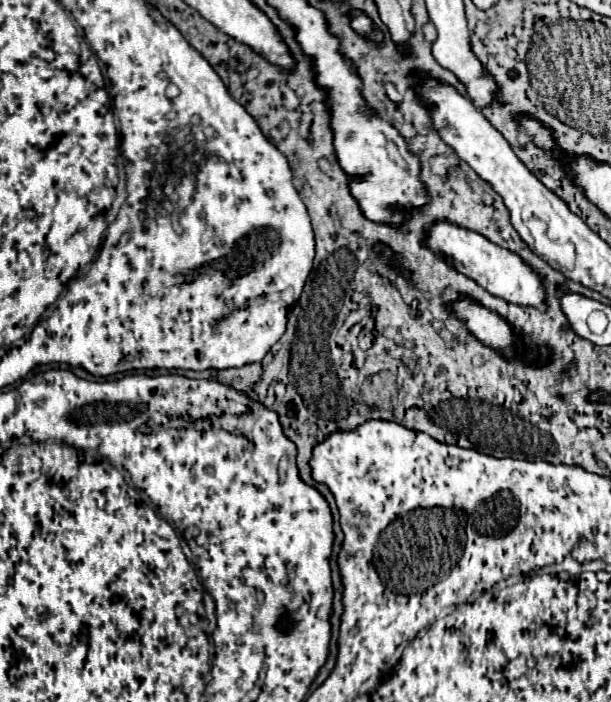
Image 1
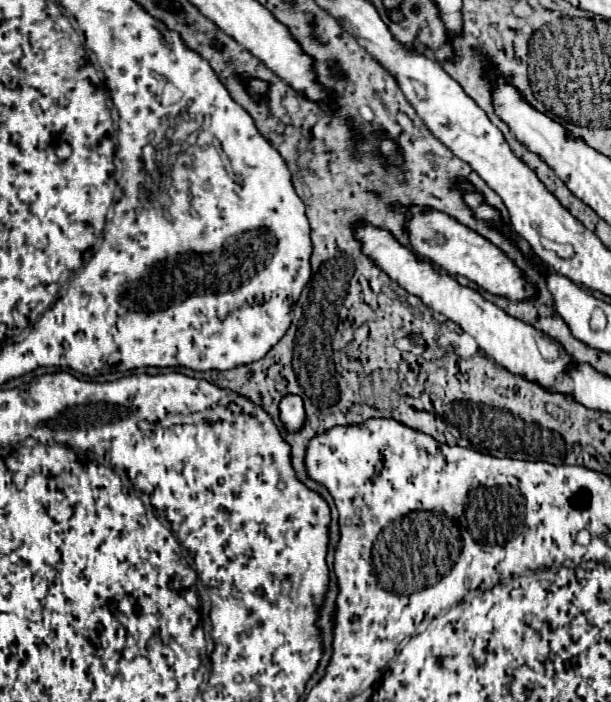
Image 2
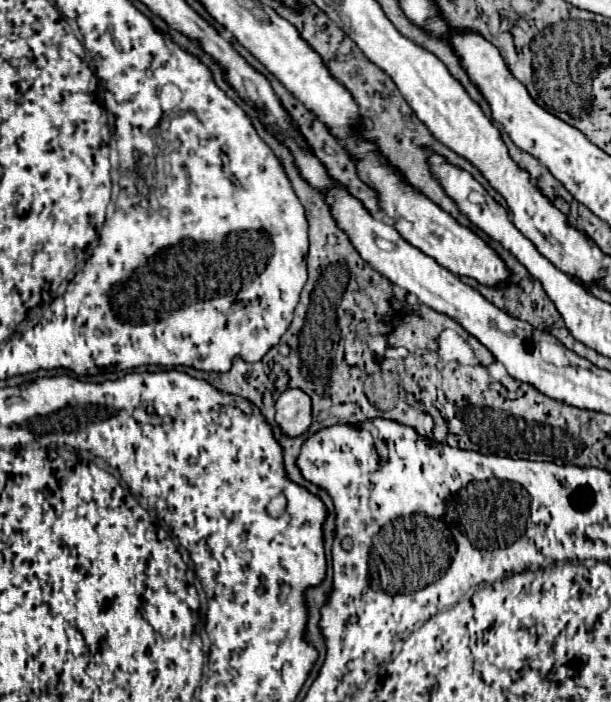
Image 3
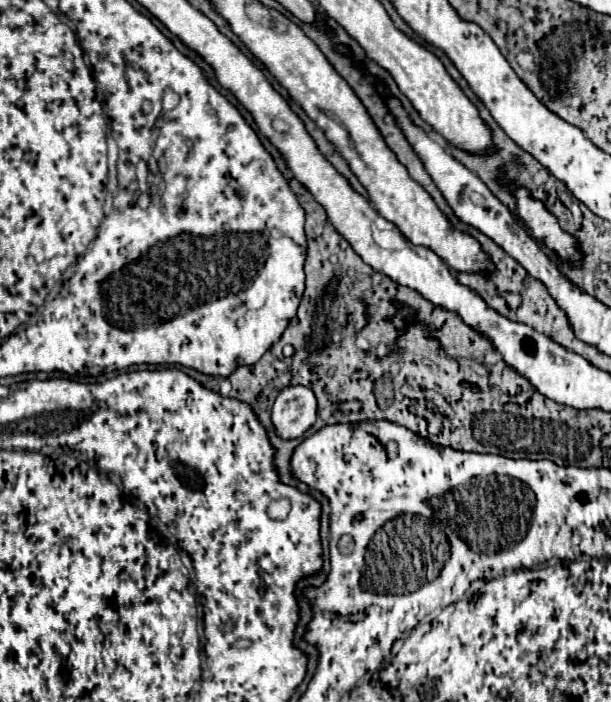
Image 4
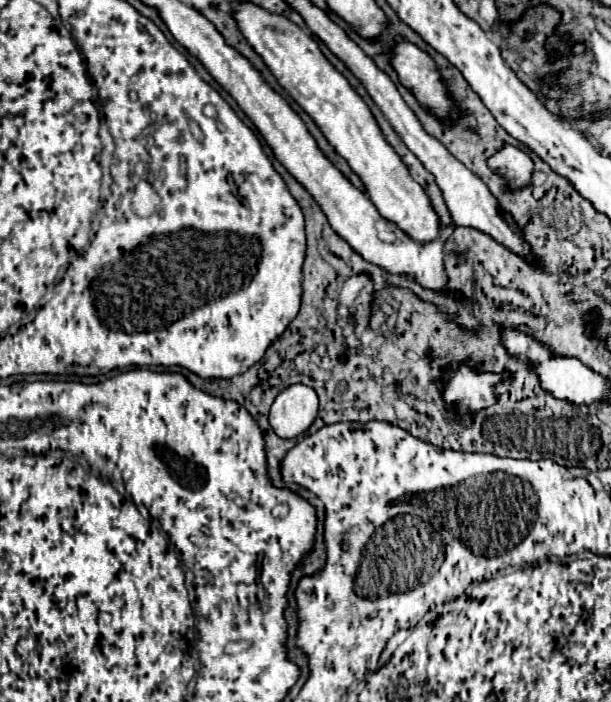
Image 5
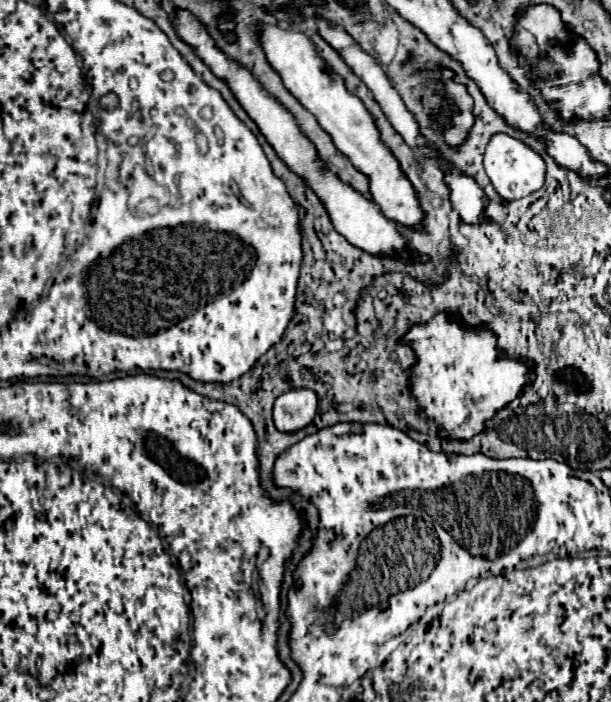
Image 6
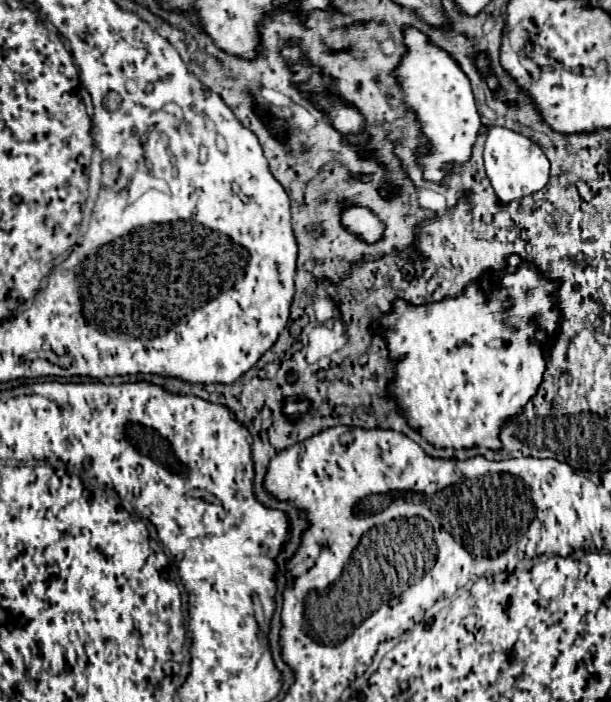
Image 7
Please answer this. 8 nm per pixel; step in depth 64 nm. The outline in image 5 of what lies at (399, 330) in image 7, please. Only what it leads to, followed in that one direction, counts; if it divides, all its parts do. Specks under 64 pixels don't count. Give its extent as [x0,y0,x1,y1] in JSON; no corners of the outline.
[442,364,510,428]

